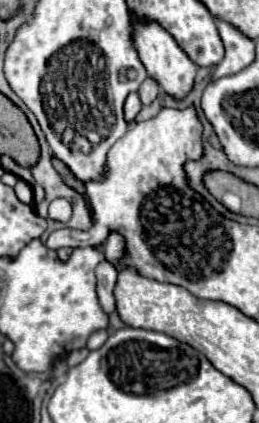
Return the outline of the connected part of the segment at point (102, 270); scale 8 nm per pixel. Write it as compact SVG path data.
M106 260L102 264L98 264L96 268L96 278L98 278L98 300L100 306L106 314L116 312L116 298L114 298L114 286L118 280L118 272L116 268L112 268L112 264L108 264Z

